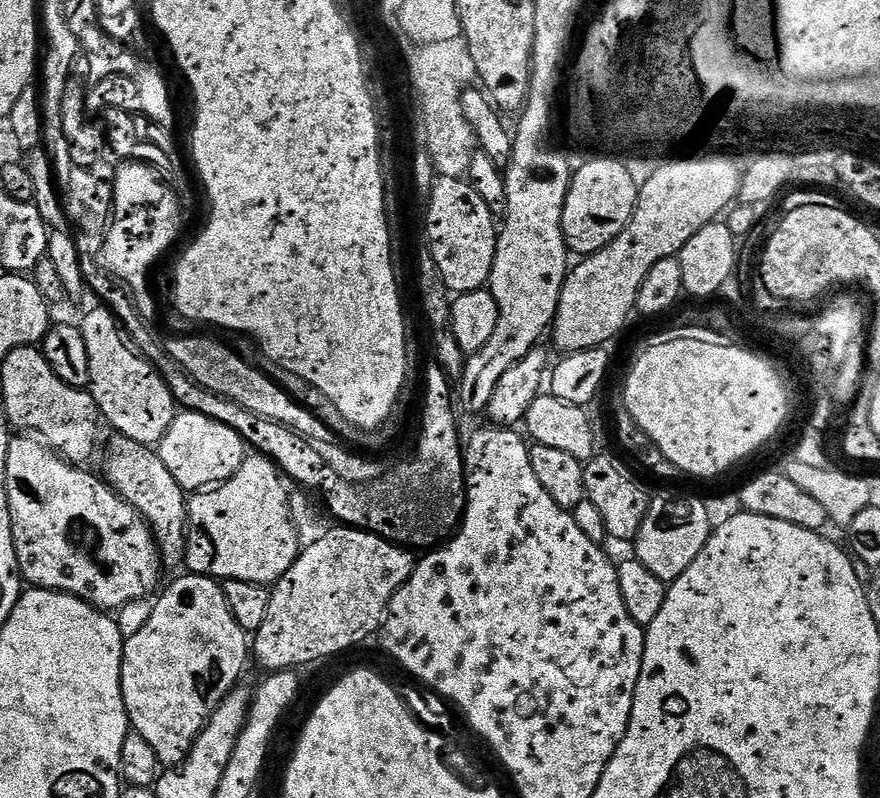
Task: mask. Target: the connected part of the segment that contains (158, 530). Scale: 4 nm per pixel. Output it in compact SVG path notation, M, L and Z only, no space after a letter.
M119 442L108 452L108 461L104 464L103 479L109 488L113 488L127 504L133 504L144 517L152 534L156 538L156 546L160 549L160 559L165 565L184 564L186 553L188 551L188 502L189 497L186 495L184 488L174 482L174 474L166 470L162 462L159 451L143 444L134 444L131 442Z

